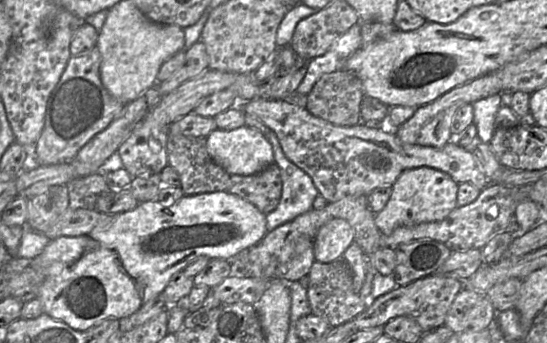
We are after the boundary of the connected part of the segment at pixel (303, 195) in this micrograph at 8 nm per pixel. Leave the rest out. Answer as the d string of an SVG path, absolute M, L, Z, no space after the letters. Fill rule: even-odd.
M272 130L264 135L274 152L274 162L280 168L282 194L277 207L266 214L267 231L287 223L313 209L318 196L311 177L284 155L280 143Z

